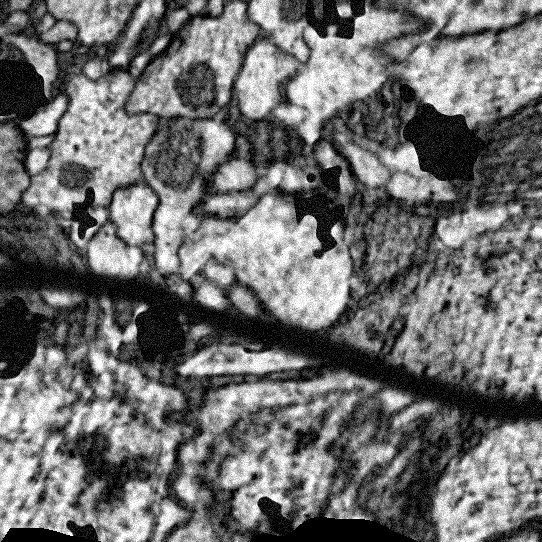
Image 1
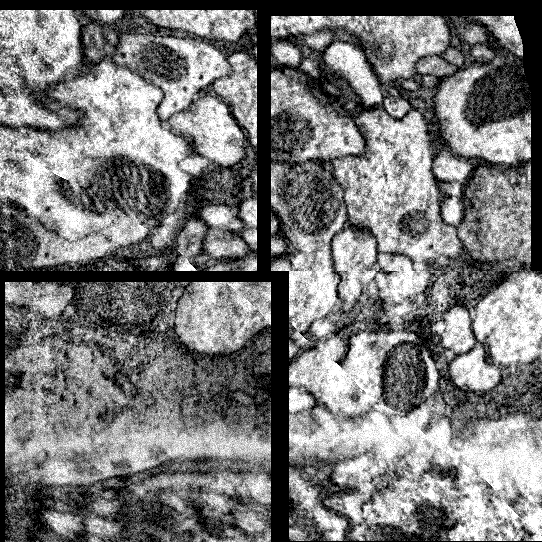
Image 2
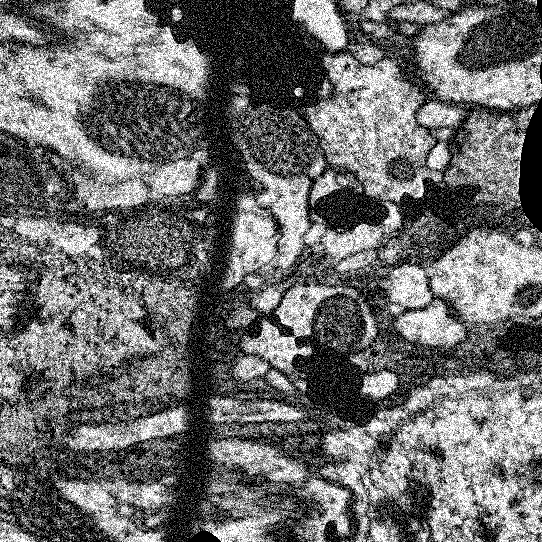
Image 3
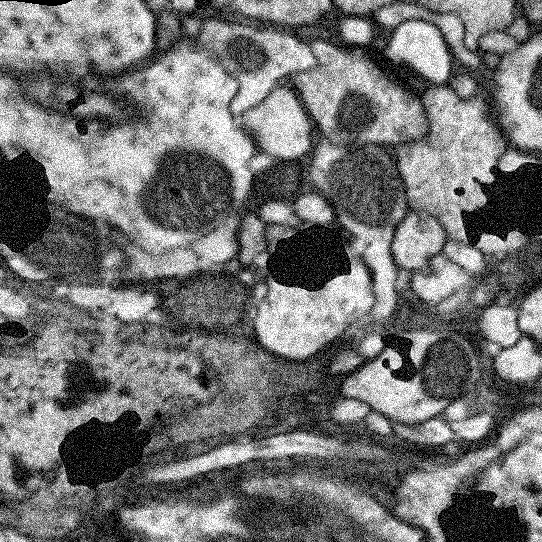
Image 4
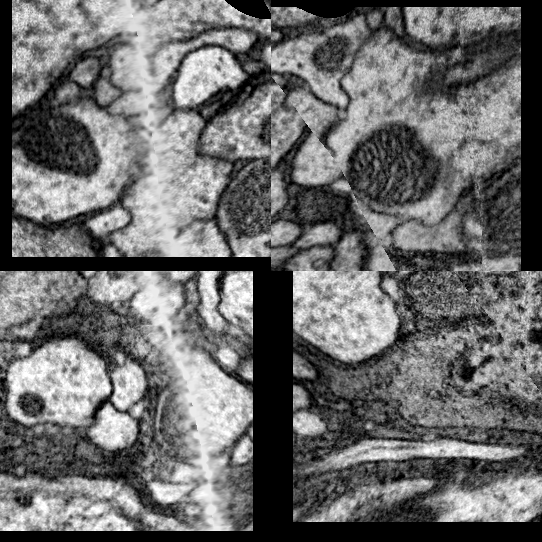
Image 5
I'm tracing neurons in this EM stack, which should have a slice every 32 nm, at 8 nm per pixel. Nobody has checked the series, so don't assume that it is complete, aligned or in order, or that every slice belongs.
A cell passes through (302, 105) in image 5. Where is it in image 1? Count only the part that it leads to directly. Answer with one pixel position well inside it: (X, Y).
(260, 84)

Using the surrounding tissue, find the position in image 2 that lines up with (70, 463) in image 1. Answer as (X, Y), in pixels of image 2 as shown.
(453, 533)

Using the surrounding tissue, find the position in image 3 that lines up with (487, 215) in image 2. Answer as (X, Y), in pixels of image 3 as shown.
(475, 159)

